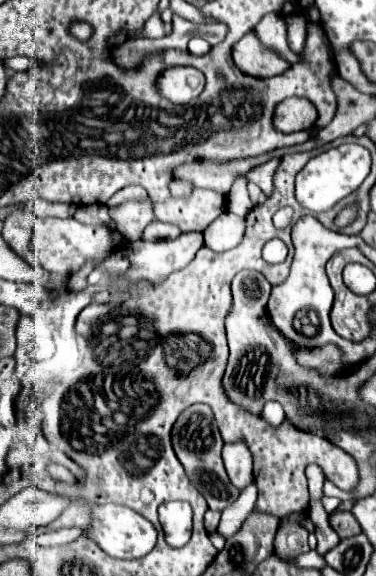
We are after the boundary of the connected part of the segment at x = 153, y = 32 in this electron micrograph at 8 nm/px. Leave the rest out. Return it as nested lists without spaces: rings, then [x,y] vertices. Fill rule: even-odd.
[[[150,16],[142,28],[142,38],[162,38],[164,34],[170,34],[172,26],[170,24],[164,24],[160,20],[160,16]]]

